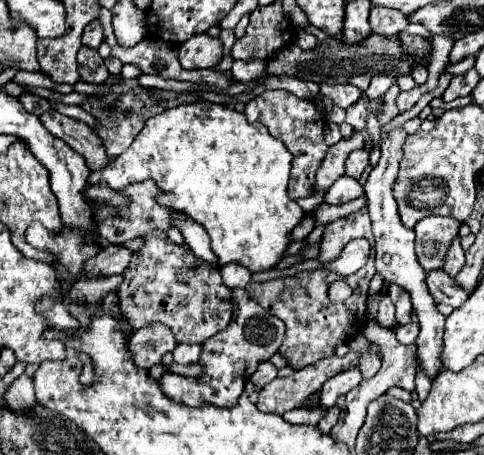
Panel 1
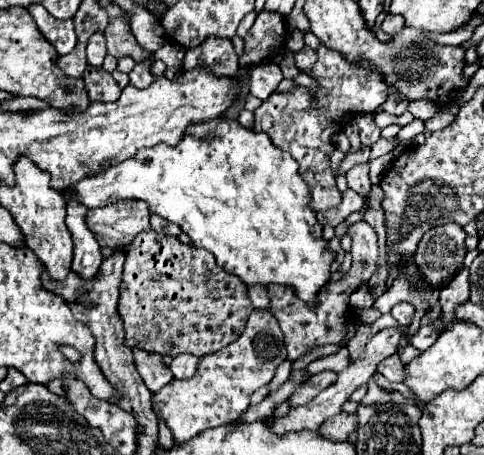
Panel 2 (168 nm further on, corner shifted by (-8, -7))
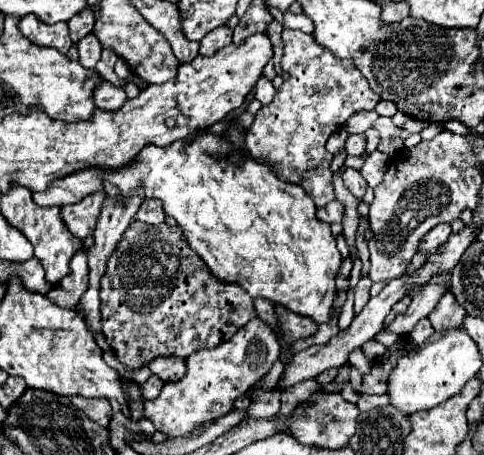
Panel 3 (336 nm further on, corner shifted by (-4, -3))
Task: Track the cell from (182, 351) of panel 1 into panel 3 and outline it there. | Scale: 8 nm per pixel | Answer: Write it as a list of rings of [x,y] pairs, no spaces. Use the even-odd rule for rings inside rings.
[[[156,357],[150,361],[148,367],[162,381],[176,381],[182,379],[186,373],[186,361],[182,357]]]

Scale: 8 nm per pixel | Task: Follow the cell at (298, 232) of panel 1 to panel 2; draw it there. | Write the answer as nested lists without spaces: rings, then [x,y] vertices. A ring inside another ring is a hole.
[[[344,191],[342,193],[342,203],[334,209],[334,211],[328,211],[328,213],[318,213],[318,221],[324,225],[332,225],[336,227],[338,223],[342,223],[350,213],[354,211],[360,211],[364,207],[364,199],[360,195],[356,195],[356,191]],[[328,217],[328,219],[326,219]]]

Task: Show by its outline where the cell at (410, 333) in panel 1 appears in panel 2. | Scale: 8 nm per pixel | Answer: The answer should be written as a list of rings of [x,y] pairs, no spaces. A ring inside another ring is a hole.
[[[422,325],[420,331],[410,339],[410,345],[414,345],[418,351],[428,349],[438,339],[438,331],[434,325]]]

